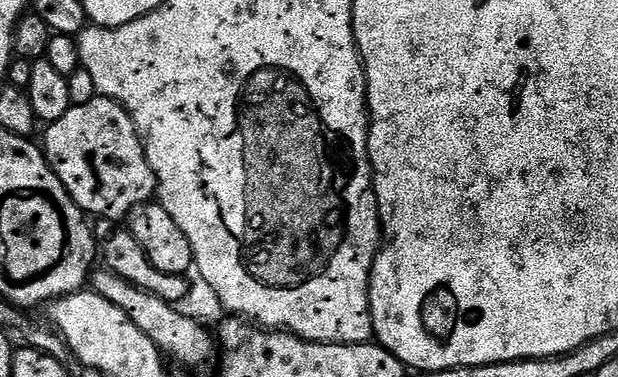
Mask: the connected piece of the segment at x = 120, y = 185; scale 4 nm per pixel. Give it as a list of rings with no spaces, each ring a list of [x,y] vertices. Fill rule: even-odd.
[[[95,96],[88,103],[73,105],[58,120],[47,123],[45,130],[48,131],[44,134],[42,149],[48,159],[48,167],[58,176],[58,180],[62,180],[66,192],[85,215],[97,214],[100,218],[124,220],[134,208],[157,197],[156,177],[146,160],[140,134],[122,104]]]

